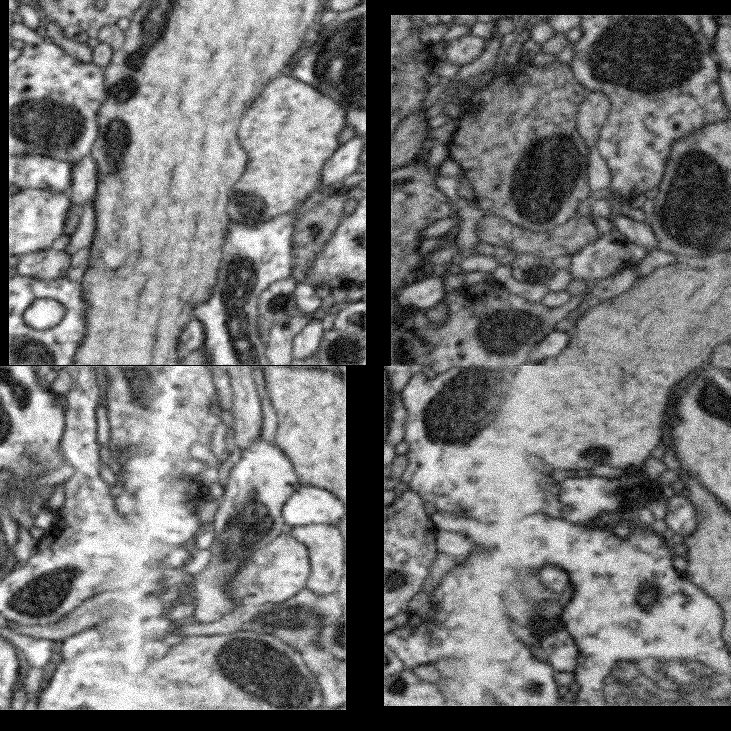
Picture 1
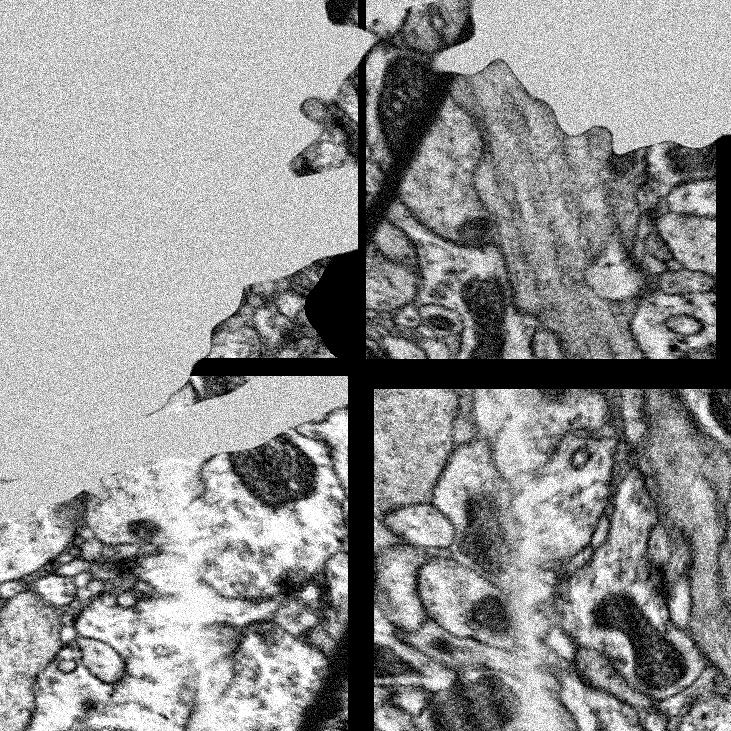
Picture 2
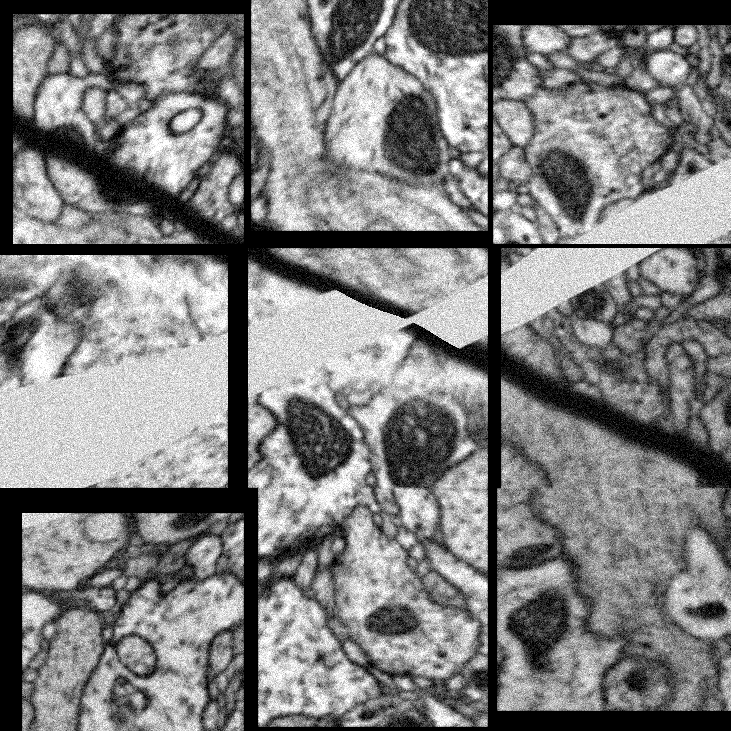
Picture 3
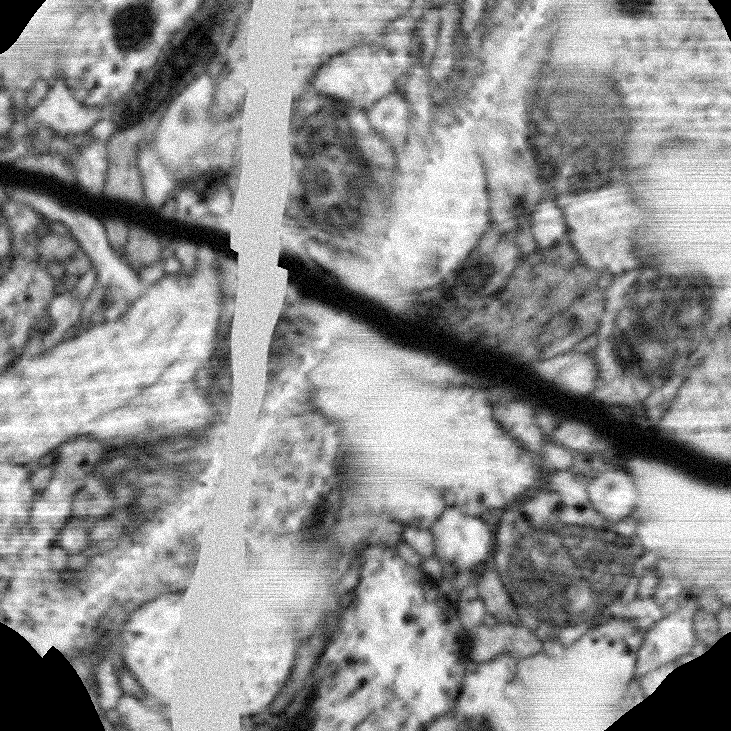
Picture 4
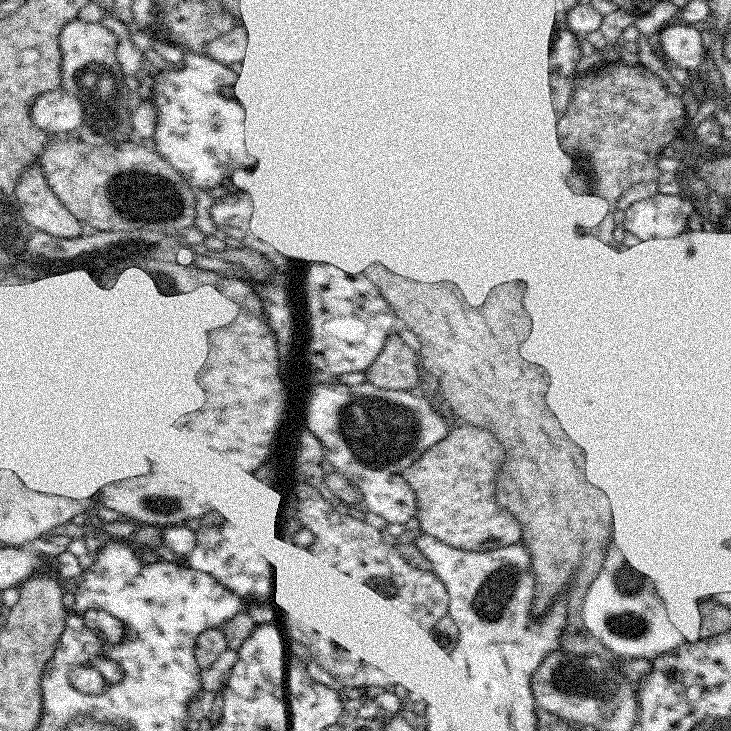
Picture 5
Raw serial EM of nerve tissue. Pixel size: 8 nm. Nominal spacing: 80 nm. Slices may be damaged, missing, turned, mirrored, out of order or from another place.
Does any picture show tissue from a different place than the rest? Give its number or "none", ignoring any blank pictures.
4

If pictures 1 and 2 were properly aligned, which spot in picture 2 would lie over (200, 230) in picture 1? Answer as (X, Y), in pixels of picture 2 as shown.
(523, 259)

